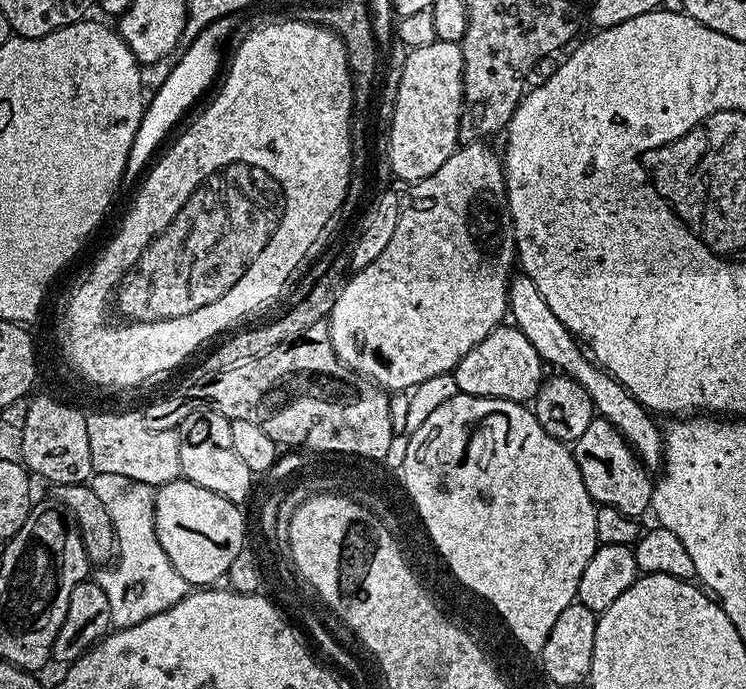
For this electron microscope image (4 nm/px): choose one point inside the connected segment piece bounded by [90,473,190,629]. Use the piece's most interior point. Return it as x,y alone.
140,581

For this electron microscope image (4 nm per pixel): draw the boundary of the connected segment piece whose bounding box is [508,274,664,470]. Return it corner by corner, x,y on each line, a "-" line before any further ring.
523,274
513,275
508,286
508,307
511,323
518,330
522,330
522,334
526,334
530,346
538,350
545,365
557,373
568,376
574,382
578,382
582,390
590,394
590,402
595,415
601,420
610,422
619,430
622,439
636,453
636,459
645,468
659,469
664,459
664,440
661,425
658,426
652,421
655,420
653,413
643,408
613,376
608,375
589,359
585,349
581,347
572,332
566,330
566,326
558,322
554,310
546,306
546,298
538,294
538,286
534,286
530,277

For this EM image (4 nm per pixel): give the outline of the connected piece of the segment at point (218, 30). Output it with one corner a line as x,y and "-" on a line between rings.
230,16
214,22
209,28
202,30
202,34
198,34
198,38
194,38
194,42
189,48
185,48
179,53
180,61
172,64
172,73
168,75
166,82
162,82
162,90
158,90
154,102
150,102
145,107
144,117
138,126
138,134
130,146
130,154
124,167
123,183
125,185
132,183
135,185
141,179
142,173
149,167
150,161
157,155
156,147
160,143
163,145
169,139
168,131
183,118
184,111
207,90
208,83
215,78
216,71
220,68
220,47
223,46
224,39
231,34
232,23
234,20

